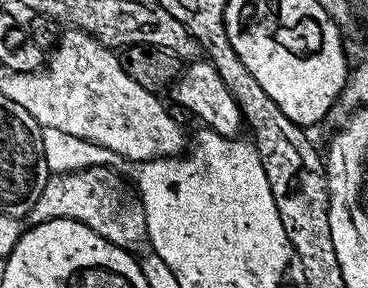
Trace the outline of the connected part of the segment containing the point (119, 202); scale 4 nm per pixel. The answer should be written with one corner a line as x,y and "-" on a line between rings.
89,166
71,173
48,176
41,191
41,199
37,199
37,203
31,208
30,220
38,223
53,219
73,219
97,231
97,235
101,235
109,243
120,245
128,251
134,250
134,245
147,241
145,207
138,192
122,179
124,180
114,168
101,166

